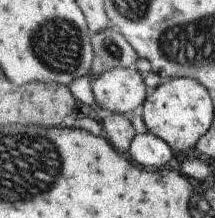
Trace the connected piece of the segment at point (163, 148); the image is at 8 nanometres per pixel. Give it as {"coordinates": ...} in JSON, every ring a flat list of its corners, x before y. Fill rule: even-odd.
{"coordinates":[[145,130,137,134,130,143,129,159,145,171,157,171,167,165,175,152,161,137]]}

